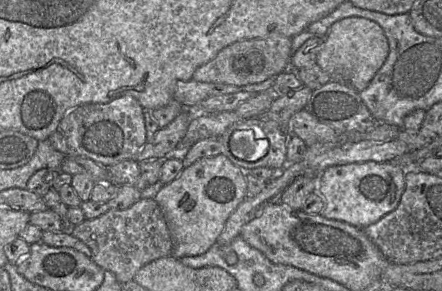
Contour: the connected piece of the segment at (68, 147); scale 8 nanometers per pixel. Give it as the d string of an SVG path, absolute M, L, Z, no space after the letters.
M130 95L119 96L108 103L83 104L66 112L47 139L53 148L65 156L87 157L101 166L109 167L132 159L147 142L144 114L144 108Z

